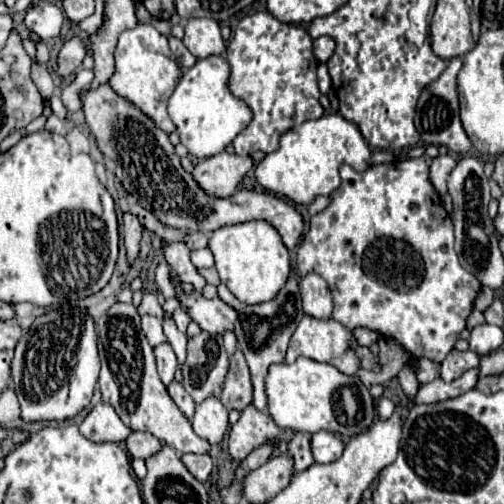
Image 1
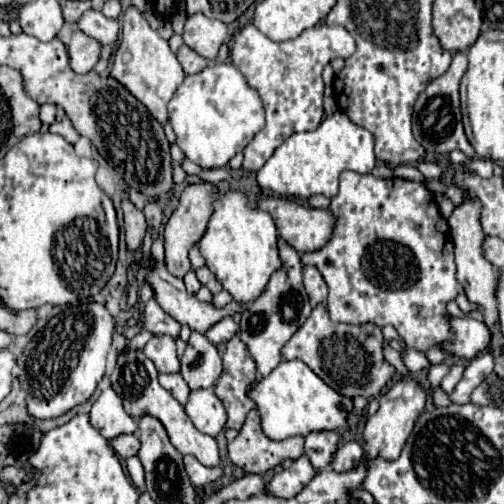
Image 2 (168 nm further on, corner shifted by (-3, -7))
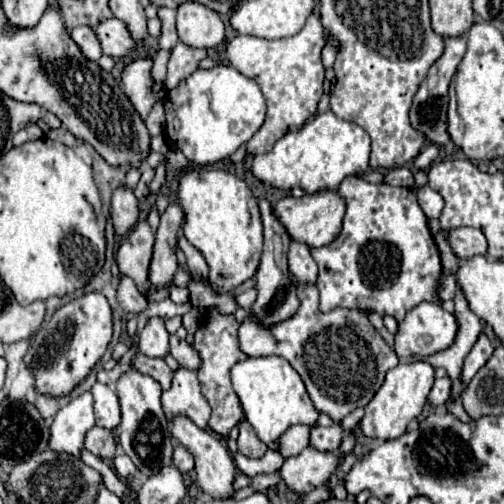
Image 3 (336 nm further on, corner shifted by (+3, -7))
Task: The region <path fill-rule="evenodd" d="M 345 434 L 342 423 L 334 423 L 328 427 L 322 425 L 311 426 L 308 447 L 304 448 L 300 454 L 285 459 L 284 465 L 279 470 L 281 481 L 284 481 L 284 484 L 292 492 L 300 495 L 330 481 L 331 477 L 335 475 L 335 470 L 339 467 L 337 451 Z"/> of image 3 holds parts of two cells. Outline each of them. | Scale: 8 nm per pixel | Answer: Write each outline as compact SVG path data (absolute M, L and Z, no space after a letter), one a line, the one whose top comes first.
M334 423L328 427L322 425L311 426L309 446L322 452L337 453L345 434L342 423Z
M308 445L300 454L285 459L279 475L287 488L301 495L330 481L337 467L337 453L322 452Z

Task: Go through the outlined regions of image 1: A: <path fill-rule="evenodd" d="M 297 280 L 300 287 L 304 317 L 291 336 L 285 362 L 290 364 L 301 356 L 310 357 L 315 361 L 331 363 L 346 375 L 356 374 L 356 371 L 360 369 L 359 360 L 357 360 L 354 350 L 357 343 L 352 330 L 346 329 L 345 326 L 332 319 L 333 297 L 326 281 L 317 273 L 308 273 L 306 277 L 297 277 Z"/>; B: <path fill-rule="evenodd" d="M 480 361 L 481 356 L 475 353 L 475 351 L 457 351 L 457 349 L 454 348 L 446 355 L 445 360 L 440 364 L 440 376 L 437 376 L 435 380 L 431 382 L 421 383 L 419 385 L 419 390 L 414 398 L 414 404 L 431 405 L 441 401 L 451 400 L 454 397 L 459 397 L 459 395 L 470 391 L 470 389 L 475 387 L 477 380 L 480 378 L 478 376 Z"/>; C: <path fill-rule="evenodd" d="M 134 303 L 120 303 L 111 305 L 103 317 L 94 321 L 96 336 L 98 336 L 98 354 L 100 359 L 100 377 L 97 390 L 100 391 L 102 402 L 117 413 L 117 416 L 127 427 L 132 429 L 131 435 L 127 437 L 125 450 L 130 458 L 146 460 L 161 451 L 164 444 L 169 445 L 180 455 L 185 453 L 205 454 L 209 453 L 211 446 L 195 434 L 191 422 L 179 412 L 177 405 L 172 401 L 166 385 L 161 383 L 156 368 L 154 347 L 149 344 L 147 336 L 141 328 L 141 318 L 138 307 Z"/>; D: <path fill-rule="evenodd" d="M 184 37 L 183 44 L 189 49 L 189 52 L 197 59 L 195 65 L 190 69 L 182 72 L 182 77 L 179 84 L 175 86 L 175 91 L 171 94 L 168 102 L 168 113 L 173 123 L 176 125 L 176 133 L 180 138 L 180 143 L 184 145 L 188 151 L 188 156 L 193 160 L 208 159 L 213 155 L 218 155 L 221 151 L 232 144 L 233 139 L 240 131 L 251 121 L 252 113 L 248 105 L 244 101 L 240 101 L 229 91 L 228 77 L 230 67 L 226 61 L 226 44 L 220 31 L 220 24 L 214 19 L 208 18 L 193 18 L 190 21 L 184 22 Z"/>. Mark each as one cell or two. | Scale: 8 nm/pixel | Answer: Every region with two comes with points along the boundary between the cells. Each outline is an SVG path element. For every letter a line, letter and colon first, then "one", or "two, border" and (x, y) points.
A: two, border (304, 314), (306, 313), (322, 320), (331, 319)
B: two, border (477, 368), (469, 368), (460, 376), (450, 381), (446, 381), (439, 376)
C: two, border (132, 431), (150, 432), (163, 444)
D: two, border (224, 55), (211, 55), (197, 60)

